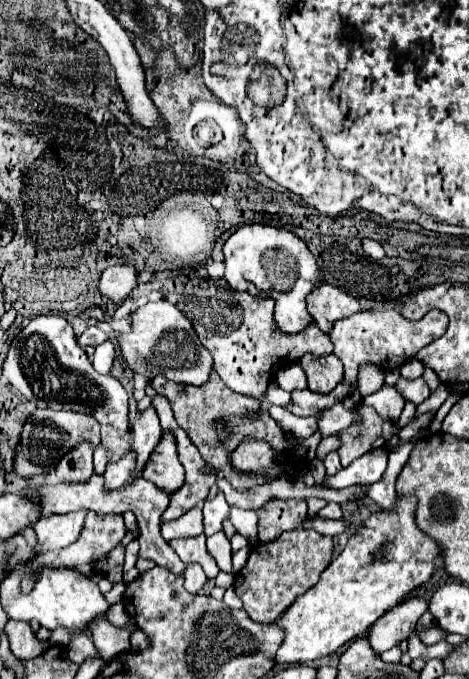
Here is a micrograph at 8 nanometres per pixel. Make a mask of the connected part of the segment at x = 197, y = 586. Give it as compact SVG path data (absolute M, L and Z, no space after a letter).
M189 564L185 570L185 590L191 594L199 594L203 584L207 582L205 572L201 570L199 564Z

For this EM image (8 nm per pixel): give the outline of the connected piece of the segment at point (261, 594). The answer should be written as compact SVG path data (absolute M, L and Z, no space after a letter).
M297 528L285 532L279 540L269 544L257 544L255 552L249 554L247 564L239 570L239 580L233 582L235 594L243 602L243 610L251 620L259 624L273 624L279 616L295 602L297 596L313 588L321 572L329 566L333 554L333 538L319 536L315 530Z

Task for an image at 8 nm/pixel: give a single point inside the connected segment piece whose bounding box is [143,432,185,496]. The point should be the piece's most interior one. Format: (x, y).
(163, 469)

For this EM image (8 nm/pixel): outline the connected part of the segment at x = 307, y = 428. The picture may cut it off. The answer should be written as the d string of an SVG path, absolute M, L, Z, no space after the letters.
M281 406L269 408L269 414L283 426L283 430L297 436L297 438L309 438L317 430L317 422L323 411L321 410L313 416L299 417L293 416L289 410L285 410Z

